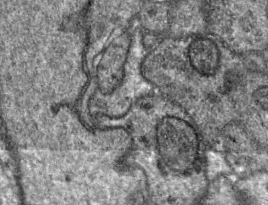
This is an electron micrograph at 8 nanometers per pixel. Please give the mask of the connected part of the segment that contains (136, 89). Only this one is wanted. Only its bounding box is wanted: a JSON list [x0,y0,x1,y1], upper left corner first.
[89,21,159,118]

